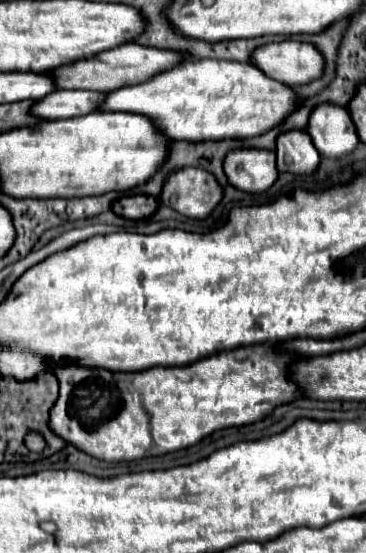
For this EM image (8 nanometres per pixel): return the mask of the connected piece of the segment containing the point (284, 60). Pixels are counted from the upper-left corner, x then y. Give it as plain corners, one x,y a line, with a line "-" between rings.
300,40
264,44
254,50
252,62
274,80
288,86
302,86
318,80
326,68
324,54
314,44

